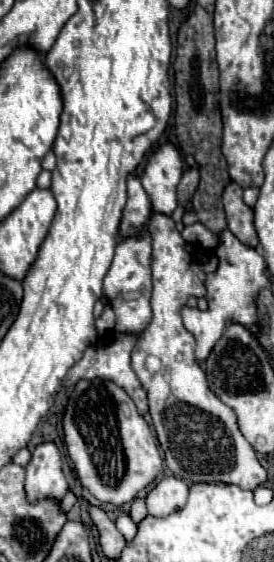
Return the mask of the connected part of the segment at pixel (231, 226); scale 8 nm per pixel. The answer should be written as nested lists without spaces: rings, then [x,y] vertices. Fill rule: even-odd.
[[[230,182],[224,188],[222,204],[224,204],[224,212],[226,212],[228,230],[234,236],[238,236],[238,240],[244,246],[256,248],[258,246],[258,236],[256,236],[256,230],[254,230],[254,210],[244,204],[242,188],[236,182]]]

